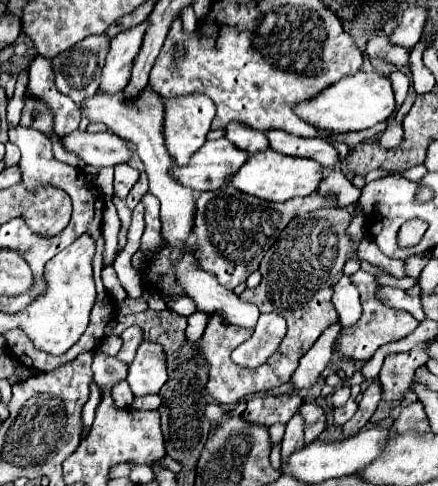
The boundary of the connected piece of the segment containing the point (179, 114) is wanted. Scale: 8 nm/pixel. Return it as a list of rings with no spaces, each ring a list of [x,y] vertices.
[[[203,94],[177,98],[173,102],[163,100],[163,104],[165,104],[165,144],[167,144],[167,150],[179,166],[185,166],[185,164],[189,164],[191,156],[207,140],[207,132],[211,130],[211,122],[215,118],[215,104],[211,98],[205,98]]]

